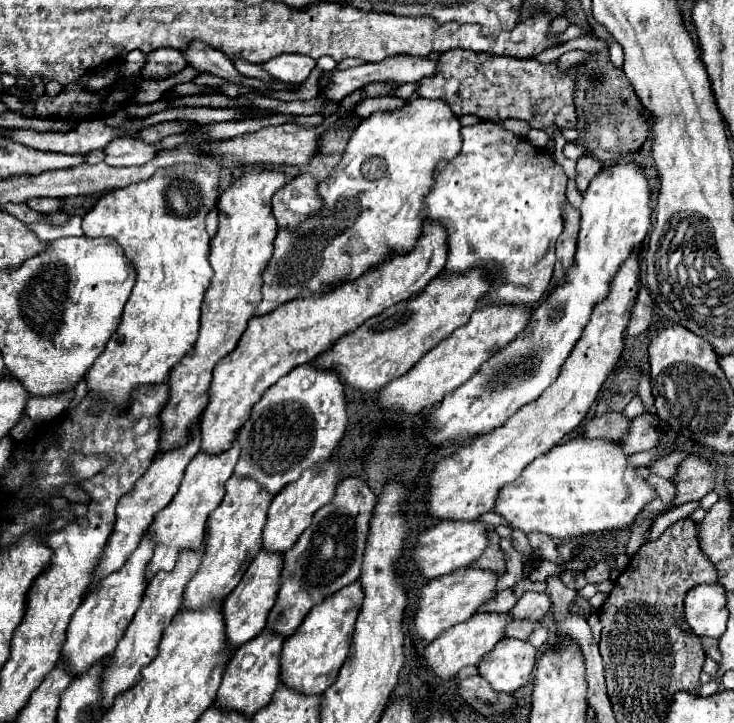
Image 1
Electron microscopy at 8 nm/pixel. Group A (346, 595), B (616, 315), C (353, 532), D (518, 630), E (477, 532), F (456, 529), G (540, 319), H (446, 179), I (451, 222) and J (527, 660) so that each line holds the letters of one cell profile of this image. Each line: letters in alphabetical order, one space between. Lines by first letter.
A
B
C
D
E F
G
H I
J

